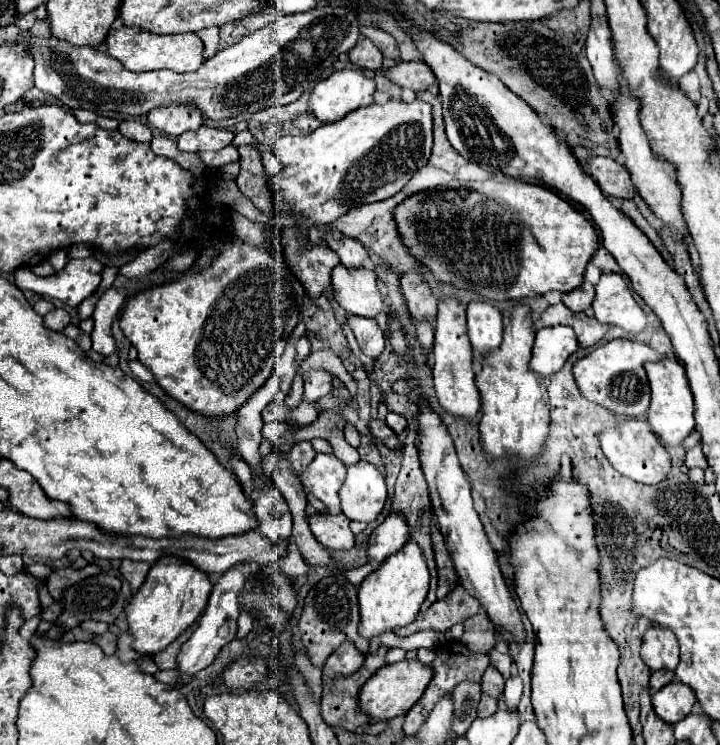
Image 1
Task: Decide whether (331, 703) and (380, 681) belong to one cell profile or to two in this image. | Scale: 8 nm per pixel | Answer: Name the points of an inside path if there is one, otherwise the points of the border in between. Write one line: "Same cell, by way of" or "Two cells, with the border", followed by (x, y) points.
Two cells, with the border (371, 721), (368, 716), (359, 712), (358, 695), (365, 682), (384, 665)

